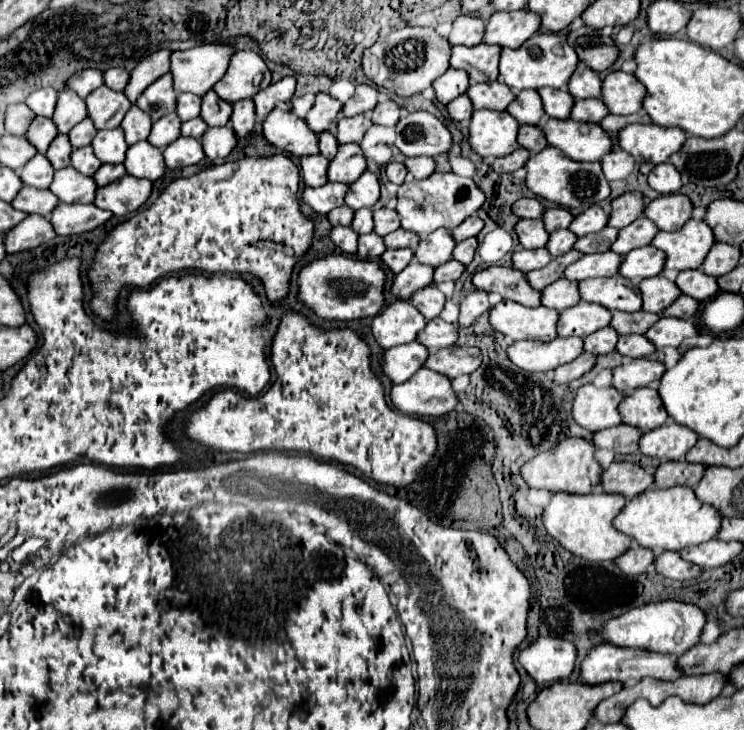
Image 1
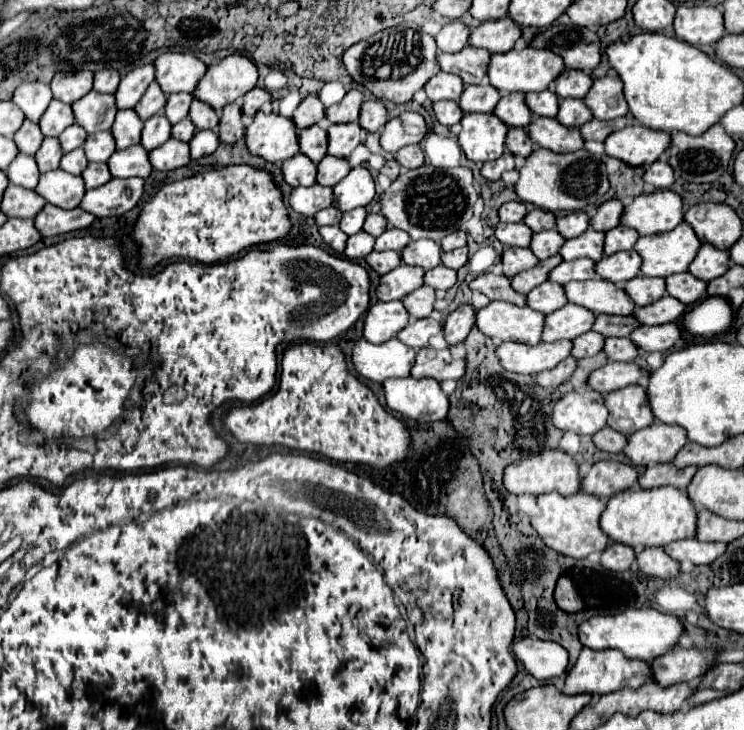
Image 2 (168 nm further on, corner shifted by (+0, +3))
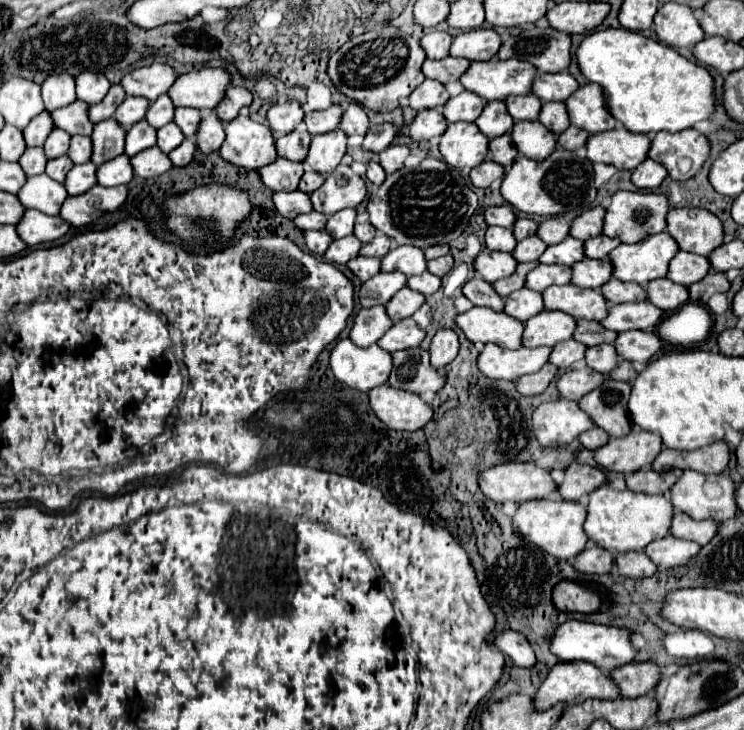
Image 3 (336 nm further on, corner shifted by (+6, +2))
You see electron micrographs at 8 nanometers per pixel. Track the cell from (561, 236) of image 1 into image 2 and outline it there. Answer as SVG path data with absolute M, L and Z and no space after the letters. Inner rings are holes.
M552 229L552 231L536 233L536 235L532 237L530 249L532 249L532 253L534 253L540 261L544 261L544 259L556 255L558 249L562 247L562 243L564 243L564 237L560 237L560 233L556 233L556 229Z

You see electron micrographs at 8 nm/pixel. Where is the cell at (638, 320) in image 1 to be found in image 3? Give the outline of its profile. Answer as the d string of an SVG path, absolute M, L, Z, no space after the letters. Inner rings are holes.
M578 320L576 332L574 332L574 340L586 344L586 346L598 346L598 344L612 344L616 340L618 334L614 334L612 330L606 330L600 322L594 320Z

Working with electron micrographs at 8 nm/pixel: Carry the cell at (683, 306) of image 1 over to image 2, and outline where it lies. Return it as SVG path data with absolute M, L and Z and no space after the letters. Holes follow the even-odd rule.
M664 295L660 301L646 305L646 307L636 307L632 311L632 317L640 321L640 325L664 325L678 321L686 311L686 305L676 301L670 295Z

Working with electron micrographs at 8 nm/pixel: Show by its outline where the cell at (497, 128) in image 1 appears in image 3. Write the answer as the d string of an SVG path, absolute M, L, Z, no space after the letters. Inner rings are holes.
M452 122L440 140L440 152L452 168L476 168L486 160L488 144L474 122Z

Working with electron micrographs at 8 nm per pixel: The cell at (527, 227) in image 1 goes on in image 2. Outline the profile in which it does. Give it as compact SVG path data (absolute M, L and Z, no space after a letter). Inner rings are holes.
M498 223L496 239L508 247L528 247L532 231L524 223Z

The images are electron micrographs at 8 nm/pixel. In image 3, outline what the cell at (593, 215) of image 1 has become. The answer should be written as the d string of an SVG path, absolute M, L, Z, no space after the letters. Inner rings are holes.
M552 216L544 220L538 228L538 236L546 244L560 244L568 234L570 234L570 224L566 222L564 216Z

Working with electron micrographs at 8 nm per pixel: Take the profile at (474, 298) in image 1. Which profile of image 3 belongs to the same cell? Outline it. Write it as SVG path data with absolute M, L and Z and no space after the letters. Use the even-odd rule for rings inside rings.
M440 328L430 344L430 362L436 368L444 368L458 354L458 334L450 328Z

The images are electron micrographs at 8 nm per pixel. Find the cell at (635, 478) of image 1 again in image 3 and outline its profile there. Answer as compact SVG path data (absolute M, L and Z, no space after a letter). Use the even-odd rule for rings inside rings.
M570 464L566 470L566 478L562 484L558 484L558 492L566 500L580 500L586 498L596 488L604 486L606 474L598 466L588 464Z

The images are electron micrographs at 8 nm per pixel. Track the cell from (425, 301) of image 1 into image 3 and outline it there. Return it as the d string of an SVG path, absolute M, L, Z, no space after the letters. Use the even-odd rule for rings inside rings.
M404 288L386 304L386 312L392 318L392 322L398 322L402 318L412 316L420 306L424 304L424 296L412 288Z

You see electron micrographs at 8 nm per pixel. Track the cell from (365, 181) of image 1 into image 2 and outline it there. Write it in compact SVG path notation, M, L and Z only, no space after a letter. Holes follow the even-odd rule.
M354 167L340 183L332 187L334 191L334 207L342 213L352 211L356 207L366 207L376 191L374 191L374 179L366 167Z

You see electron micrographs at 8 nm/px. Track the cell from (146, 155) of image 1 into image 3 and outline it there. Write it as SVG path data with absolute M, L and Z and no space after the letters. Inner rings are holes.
M126 154L116 156L98 168L100 186L120 186L128 184L132 178L134 178L134 168L130 164L130 158L126 158Z

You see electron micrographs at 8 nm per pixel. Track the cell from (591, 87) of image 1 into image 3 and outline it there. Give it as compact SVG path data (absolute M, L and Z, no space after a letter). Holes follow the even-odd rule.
M570 72L560 74L538 74L532 92L542 100L568 100L578 90L578 82Z

